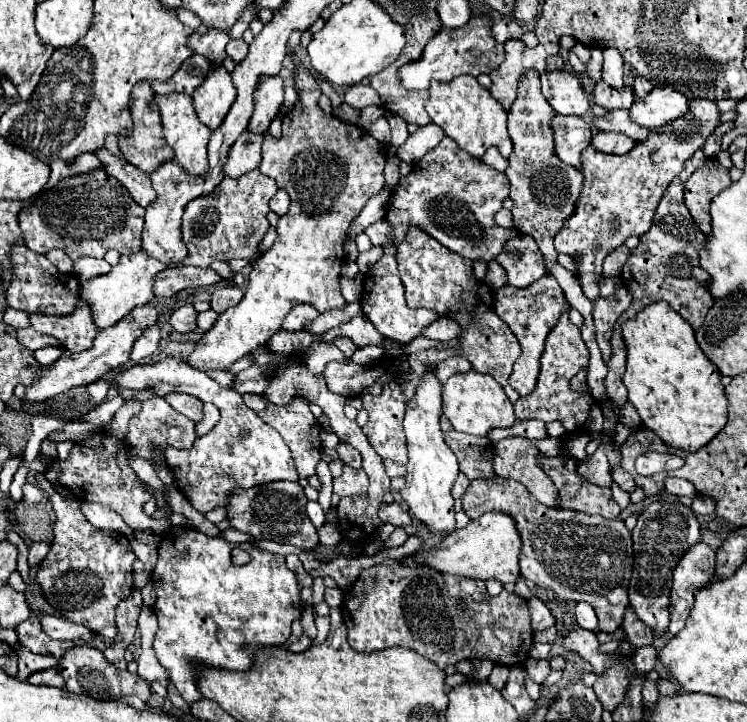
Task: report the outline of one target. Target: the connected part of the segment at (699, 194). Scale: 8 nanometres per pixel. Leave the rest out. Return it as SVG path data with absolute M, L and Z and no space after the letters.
M709 157L685 183L685 207L705 235L711 233L709 203L729 185L729 171L717 161L717 157Z

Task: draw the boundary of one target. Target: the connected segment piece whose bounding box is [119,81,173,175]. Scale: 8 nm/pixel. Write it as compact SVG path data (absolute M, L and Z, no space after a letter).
M141 81L139 85L135 85L129 109L131 109L133 127L129 129L127 135L119 137L119 149L121 149L123 157L129 163L133 163L135 167L139 167L141 171L145 171L149 175L159 165L163 165L163 161L173 161L173 149L169 149L167 143L165 143L165 139L163 139L163 125L161 125L159 109L155 105L155 93L153 93L149 81Z

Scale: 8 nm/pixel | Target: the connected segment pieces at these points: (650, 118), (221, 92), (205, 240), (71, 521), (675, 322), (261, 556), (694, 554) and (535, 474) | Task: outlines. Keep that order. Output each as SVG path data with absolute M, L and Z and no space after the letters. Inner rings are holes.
M653 87L645 99L633 101L629 113L637 125L657 129L687 113L687 97L671 87Z
M211 65L209 75L205 77L203 85L195 89L193 103L197 117L209 127L217 129L225 115L229 113L229 107L235 101L235 85L231 81L231 73L221 65Z
M253 169L251 173L245 173L245 177L239 179L225 177L221 185L217 185L209 195L191 201L191 205L185 207L181 221L183 243L189 251L187 261L183 261L183 265L209 267L215 259L257 261L257 247L269 229L269 199L277 193L277 189L279 187L271 177L263 175L259 169Z
M39 473L37 477L39 487L47 491L49 503L53 505L53 511L57 515L57 523L53 527L55 539L51 551L41 561L35 581L41 585L45 599L59 615L73 623L89 627L91 631L103 635L105 639L113 639L117 635L115 607L133 591L131 565L135 561L135 553L129 549L129 541L125 535L113 531L109 535L109 531L93 527L83 517L79 501L63 499L59 493L53 491L45 475Z
M653 301L639 315L627 319L621 327L621 335L627 349L627 371L623 383L629 391L629 401L641 415L641 421L647 429L655 431L669 447L683 449L687 453L699 451L709 443L727 421L727 397L721 385L721 373L707 361L703 351L695 341L695 331L679 313L675 313L665 301Z
M171 527L165 533L165 537L161 537L161 543L159 543L159 561L157 561L157 565L155 565L153 573L151 573L151 583L153 583L153 587L157 591L157 601L153 605L153 611L155 611L157 619L159 619L159 629L157 629L155 639L153 639L155 657L157 657L157 661L165 669L171 671L171 681L179 689L181 697L187 703L193 703L193 701L201 699L201 695L197 691L197 685L195 685L195 675L191 675L191 673L195 673L193 671L193 663L195 665L203 663L203 665L209 665L209 667L219 667L219 669L229 669L229 671L245 671L245 669L251 669L253 653L249 653L249 651L253 651L253 649L257 649L261 645L279 645L283 641L289 641L289 637L291 637L291 623L301 617L301 597L299 597L301 589L299 589L299 583L295 581L295 573L291 573L291 569L285 565L285 557L275 555L275 553L269 553L269 551L263 551L263 549L259 549L255 545L249 545L249 543L235 545L235 543L229 543L229 541L225 541L221 537L209 537L209 535L203 535L201 531L197 531L193 527ZM233 547L241 547L241 549L249 551L251 561L247 565L241 565L241 567L233 565L231 563L231 549Z
M707 543L693 545L677 563L673 571L671 607L677 601L693 601L695 591L699 591L715 573L715 551Z
M509 437L495 443L493 469L499 477L515 479L547 507L557 505L557 489L537 465L539 449L525 437Z

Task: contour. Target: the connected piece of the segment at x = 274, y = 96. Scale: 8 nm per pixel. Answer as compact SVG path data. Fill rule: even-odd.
M279 75L259 79L259 85L255 89L255 111L249 121L251 133L265 133L269 129L269 123L275 119L283 103L283 93L285 85Z

